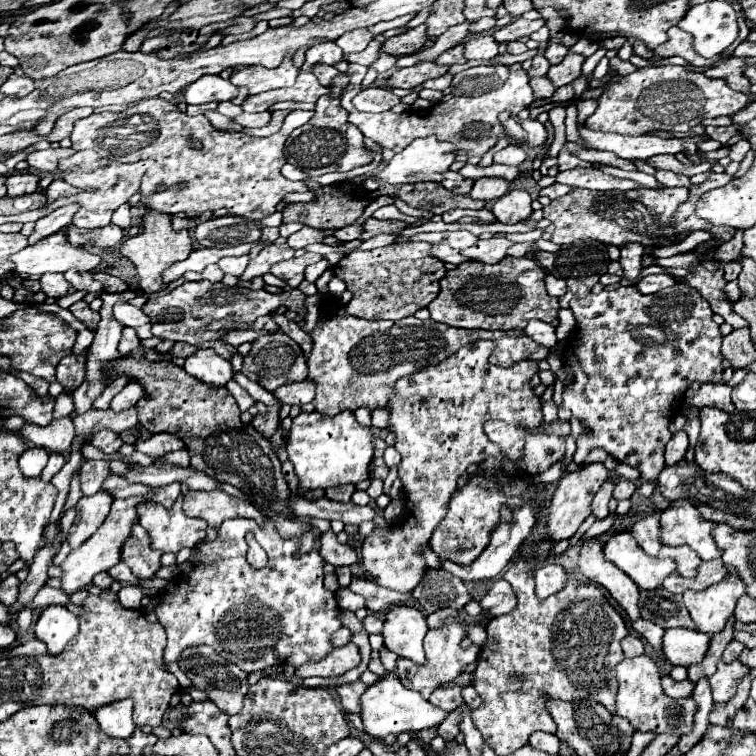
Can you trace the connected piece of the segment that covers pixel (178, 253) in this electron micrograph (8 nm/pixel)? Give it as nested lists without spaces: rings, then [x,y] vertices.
[[[147,211],[143,215],[143,231],[131,239],[127,239],[121,245],[121,253],[135,265],[137,269],[137,279],[139,279],[139,289],[145,295],[151,293],[159,293],[163,289],[167,289],[167,283],[163,283],[163,271],[169,269],[171,265],[175,265],[177,261],[183,261],[189,257],[189,253],[193,251],[191,245],[191,237],[187,231],[175,233],[171,229],[171,217],[157,213],[157,211]]]

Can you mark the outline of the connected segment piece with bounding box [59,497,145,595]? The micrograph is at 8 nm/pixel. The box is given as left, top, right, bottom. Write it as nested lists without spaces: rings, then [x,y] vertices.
[[[129,497],[129,499],[115,499],[111,505],[111,513],[107,515],[107,519],[101,523],[101,527],[77,549],[73,549],[67,559],[59,565],[63,575],[61,575],[61,591],[71,595],[79,589],[85,589],[91,579],[99,573],[99,571],[107,571],[109,567],[119,563],[119,553],[121,553],[121,545],[125,543],[125,539],[131,533],[131,525],[133,521],[137,521],[137,513],[135,513],[135,505],[141,503],[145,499],[139,497]]]

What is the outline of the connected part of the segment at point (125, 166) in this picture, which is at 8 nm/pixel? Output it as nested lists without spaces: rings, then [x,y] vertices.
[[[137,161],[137,163],[109,163],[105,167],[99,167],[99,169],[93,169],[93,171],[79,171],[79,169],[65,169],[61,171],[63,179],[73,185],[73,187],[79,187],[81,191],[71,195],[71,197],[59,197],[55,199],[53,203],[47,205],[49,211],[55,211],[63,205],[71,205],[71,203],[77,203],[79,205],[79,211],[73,215],[71,223],[75,227],[83,227],[83,229],[99,229],[99,227],[105,227],[111,223],[111,215],[113,211],[127,203],[129,197],[133,193],[139,191],[139,183],[141,183],[141,177],[143,173],[147,171],[147,167],[151,167],[155,161]]]

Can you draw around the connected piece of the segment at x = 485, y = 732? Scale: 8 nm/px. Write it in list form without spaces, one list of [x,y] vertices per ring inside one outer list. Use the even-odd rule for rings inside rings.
[[[519,559],[515,565],[511,565],[507,573],[503,575],[503,579],[511,583],[515,597],[517,597],[517,607],[507,615],[493,617],[485,629],[489,639],[481,647],[477,669],[475,669],[475,681],[473,681],[473,687],[481,695],[483,705],[473,711],[473,723],[477,725],[485,743],[491,749],[497,749],[499,755],[509,755],[513,749],[519,749],[521,745],[525,745],[533,731],[555,733],[553,719],[549,717],[545,703],[543,703],[545,695],[563,699],[563,701],[593,699],[605,705],[611,713],[615,711],[617,683],[613,677],[613,669],[617,661],[621,661],[623,657],[619,641],[627,635],[627,627],[621,615],[613,609],[613,605],[603,595],[603,587],[591,581],[581,581],[575,573],[569,575],[569,585],[565,585],[559,593],[547,599],[539,599],[535,595],[533,569],[527,567],[525,559]],[[513,673],[523,675],[525,683],[513,685],[509,681],[509,675]]]

